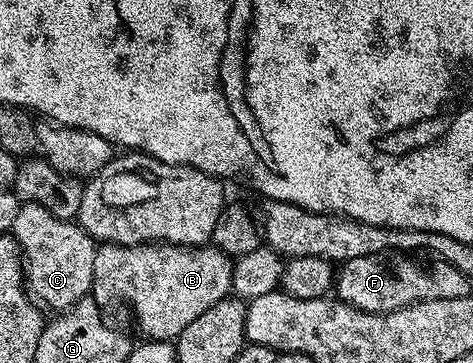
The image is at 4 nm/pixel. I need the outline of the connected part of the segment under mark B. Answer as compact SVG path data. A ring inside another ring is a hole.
M113 242L98 245L91 297L98 306L125 301L133 309L133 318L145 340L176 340L211 304L219 304L230 293L233 264L229 255L212 244L170 246L146 244L117 246Z

